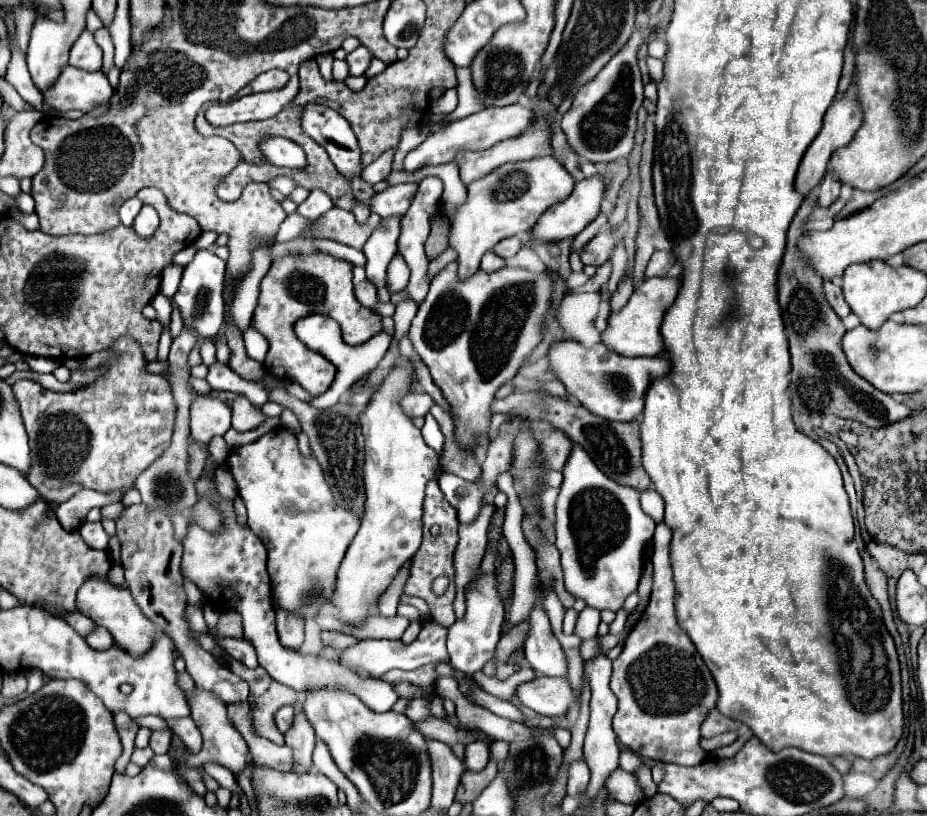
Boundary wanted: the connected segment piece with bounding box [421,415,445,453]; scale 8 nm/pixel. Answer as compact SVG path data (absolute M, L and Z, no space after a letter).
M425 415L425 427L421 429L421 433L423 433L423 439L425 439L425 443L429 447L433 447L437 453L443 453L443 441L445 441L445 437L443 437L437 421L431 415Z

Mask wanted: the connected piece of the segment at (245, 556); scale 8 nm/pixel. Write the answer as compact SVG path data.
M201 477L197 481L199 497L213 497L225 513L225 531L223 533L207 533L197 525L189 525L187 537L183 539L183 575L189 577L203 593L207 593L207 603L215 609L237 609L243 615L245 637L253 643L259 665L279 683L295 689L297 693L307 693L311 689L347 689L355 693L369 709L389 711L393 703L399 699L395 689L387 681L357 677L349 667L339 665L335 659L327 659L323 655L301 653L297 649L287 649L281 645L277 627L275 627L275 609L271 605L271 579L267 573L267 549L263 541L249 529L237 523L235 509L229 499L223 499L215 491L215 483Z

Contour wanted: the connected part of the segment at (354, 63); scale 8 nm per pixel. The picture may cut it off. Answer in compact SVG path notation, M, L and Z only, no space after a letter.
M357 47L355 51L351 51L351 53L347 55L347 59L345 59L347 65L349 65L349 75L355 75L355 77L365 75L371 59L373 59L373 55L369 53L367 47Z

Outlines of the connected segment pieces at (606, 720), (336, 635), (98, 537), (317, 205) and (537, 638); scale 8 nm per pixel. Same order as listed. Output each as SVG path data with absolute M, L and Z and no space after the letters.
M605 655L593 657L585 661L585 673L589 677L589 687L591 687L591 719L589 719L589 729L585 735L585 763L591 769L591 781L587 795L593 799L599 795L603 789L603 781L607 775L619 767L619 747L617 747L617 737L615 731L611 729L613 715L617 713L617 697L613 695L609 687L609 677L611 677L611 659Z
M321 631L321 639L325 645L331 645L335 649L347 649L357 643L357 639L353 635L347 635L341 631Z
M85 521L81 525L81 537L85 539L85 543L93 549L107 549L107 543L109 543L109 535L105 533L103 525L97 521L97 523L89 523Z
M315 189L315 191L311 191L309 197L297 207L297 213L299 213L301 217L305 217L305 219L315 221L315 219L319 219L323 213L327 213L331 207L333 207L331 197L329 197L327 193L323 193L323 191Z
M541 607L533 609L529 615L529 637L523 645L525 659L529 667L537 675L549 675L549 677L567 677L567 659L565 653L555 639L549 619Z

